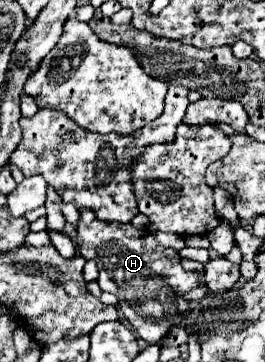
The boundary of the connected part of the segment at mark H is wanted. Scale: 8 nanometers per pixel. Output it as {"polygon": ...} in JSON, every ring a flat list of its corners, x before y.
{"polygon":[[80,209,80,221,76,225,76,231,78,231,78,237,76,237,78,253,84,259,94,259,96,265,98,265,100,289,110,291,118,297,118,309,122,311,122,315,130,321,130,325,138,331,138,335,146,343,158,345,160,339,170,333,174,313,180,315,180,313,188,311,190,303,184,295,188,291,200,287,200,273,198,271,184,271,180,267,180,263,176,261,176,251,174,249,162,247,150,231,140,231,132,223,104,223,104,221,96,219,94,211]]}

